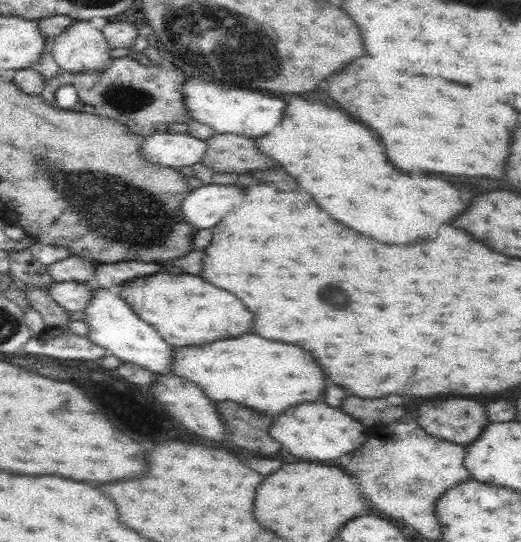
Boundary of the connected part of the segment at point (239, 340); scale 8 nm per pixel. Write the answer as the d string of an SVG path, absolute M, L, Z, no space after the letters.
M241 334L200 345L172 347L171 375L194 382L209 400L237 402L267 414L279 414L283 408L299 402L315 402L323 392L323 376L309 354L279 342L269 342L255 334Z

